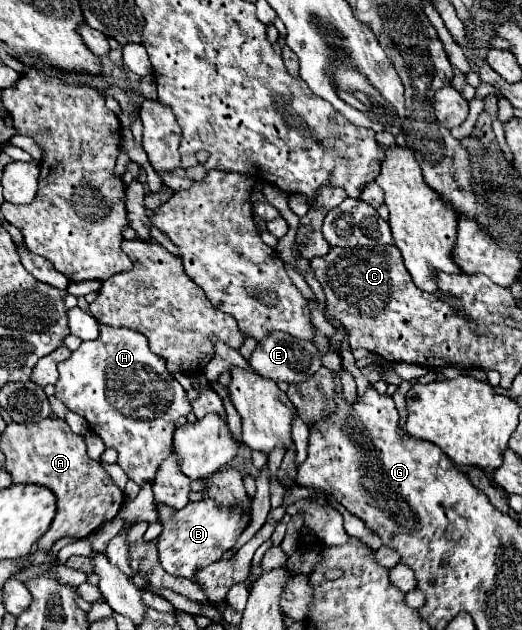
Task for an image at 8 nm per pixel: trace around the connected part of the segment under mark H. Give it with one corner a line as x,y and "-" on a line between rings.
100,325
100,337
96,341
82,341
82,345
66,361
58,363
58,371
60,379
56,383
56,397
70,411
82,415
90,423
92,431
102,437
106,447
118,451
118,465
132,481
138,485
152,481
160,463
170,457
170,441
176,421
186,417
192,411
192,405
186,399
182,385
168,375
164,361
150,351
148,339
130,329

